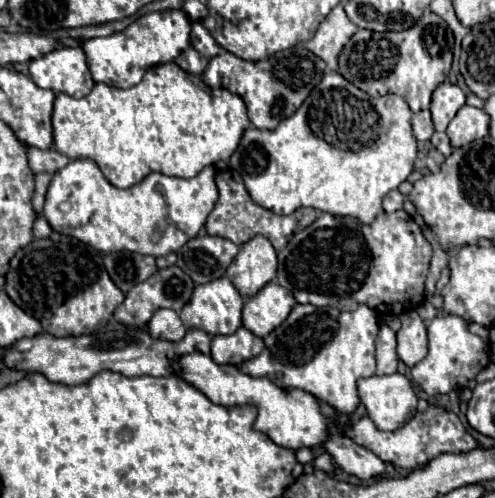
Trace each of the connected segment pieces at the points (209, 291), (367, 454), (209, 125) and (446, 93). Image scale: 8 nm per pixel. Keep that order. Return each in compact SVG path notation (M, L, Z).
M222 276L220 280L212 280L208 284L194 288L190 302L180 312L180 320L186 328L200 328L212 336L232 334L242 326L242 318L240 318L242 306L244 306L244 300L242 300L240 292L234 288L234 284L226 276Z
M334 434L326 442L326 452L336 460L336 464L346 472L360 480L370 480L374 476L382 476L386 472L386 462L380 460L374 452L356 442L348 440L346 436Z
M174 62L150 68L140 84L126 90L96 84L92 92L80 100L68 94L56 94L52 112L54 148L66 154L70 160L94 160L106 176L106 180L116 188L130 188L138 184L142 178L146 178L150 172L192 178L204 166L228 160L248 126L250 120L240 96L230 94L224 88L210 88L200 76L184 72Z
M442 82L434 94L432 94L432 102L430 102L430 112L432 112L432 120L434 120L434 128L444 132L448 122L452 120L452 116L456 116L456 112L464 106L464 92L452 84L452 82Z

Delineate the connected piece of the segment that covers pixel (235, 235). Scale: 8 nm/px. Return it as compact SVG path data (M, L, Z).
M232 168L222 170L222 172L216 174L216 186L218 186L218 192L220 192L220 200L216 202L214 210L208 216L206 230L212 236L224 236L224 238L228 238L228 240L232 240L236 244L244 244L250 238L262 234L272 242L272 246L276 250L282 250L288 244L288 240L292 238L292 234L296 232L296 228L306 228L316 218L312 208L300 208L290 216L280 216L280 214L274 214L272 210L266 210L266 208L258 206L250 198L250 194L248 194L248 190L246 190L246 186L242 182L242 176Z

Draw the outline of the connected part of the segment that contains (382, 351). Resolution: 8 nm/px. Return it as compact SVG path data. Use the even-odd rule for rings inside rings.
M382 324L376 336L376 374L394 374L398 368L398 354L396 354L396 332Z

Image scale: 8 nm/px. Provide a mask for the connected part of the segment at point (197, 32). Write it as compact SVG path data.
M194 22L194 24L192 24L190 42L192 42L192 46L194 46L202 56L208 56L208 58L216 56L218 50L220 50L218 42L210 36L210 32L208 32L200 22Z

